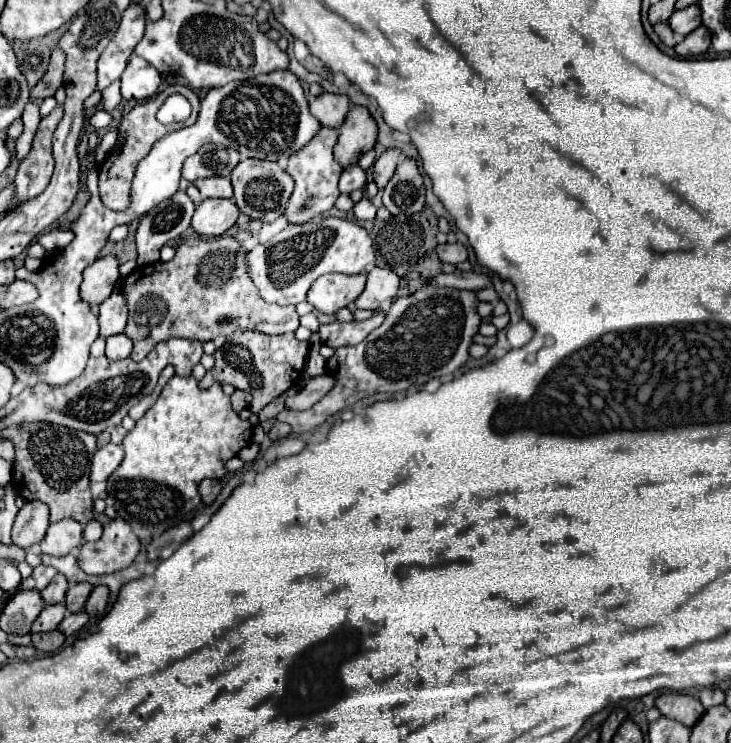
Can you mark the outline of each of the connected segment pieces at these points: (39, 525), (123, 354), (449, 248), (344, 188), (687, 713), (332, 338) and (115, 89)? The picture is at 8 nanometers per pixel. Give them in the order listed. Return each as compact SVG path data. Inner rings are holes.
M25 502L13 522L13 544L29 548L43 540L49 528L49 510L43 502Z
M117 334L117 336L107 338L105 356L107 356L109 360L123 360L123 358L129 358L131 348L133 348L131 338L129 338L127 334Z
M439 244L437 246L437 254L443 262L449 262L449 264L459 264L459 262L465 262L469 258L469 252L463 244Z
M353 164L353 166L347 166L341 174L341 180L339 180L339 190L343 194L351 194L353 190L357 188L365 188L367 184L367 174L365 170L359 166L359 164Z
M665 692L659 694L655 700L655 706L661 710L663 716L677 720L685 726L695 726L695 722L703 716L705 708L699 702L699 698L691 694L681 694L681 692Z
M379 312L377 316L363 320L363 322L333 322L333 324L321 324L319 334L323 344L331 346L331 348L339 348L339 346L353 346L363 342L363 338L367 338L367 334L371 330L375 330L381 322L385 320L385 312Z
M116 80L111 86L103 90L102 94L102 103L104 109L113 110L121 102L121 92L120 92L120 80Z

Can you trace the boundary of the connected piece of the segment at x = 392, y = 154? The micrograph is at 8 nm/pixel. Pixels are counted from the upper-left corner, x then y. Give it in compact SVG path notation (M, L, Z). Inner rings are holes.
M389 148L373 164L373 176L375 176L375 184L379 188L385 188L385 184L391 180L393 172L395 172L395 166L399 162L399 154L401 154L399 148Z

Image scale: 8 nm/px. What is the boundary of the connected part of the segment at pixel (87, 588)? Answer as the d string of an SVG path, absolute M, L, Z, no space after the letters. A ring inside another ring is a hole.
M81 582L81 584L73 584L69 590L67 590L67 598L65 598L65 606L69 612L81 612L89 594L93 590L93 584L89 582Z

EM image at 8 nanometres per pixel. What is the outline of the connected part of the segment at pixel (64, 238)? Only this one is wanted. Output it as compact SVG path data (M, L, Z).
M51 230L51 232L47 232L47 234L43 234L43 236L39 236L39 244L45 248L45 250L61 250L63 246L67 246L69 242L73 240L73 234L69 232L69 230Z

